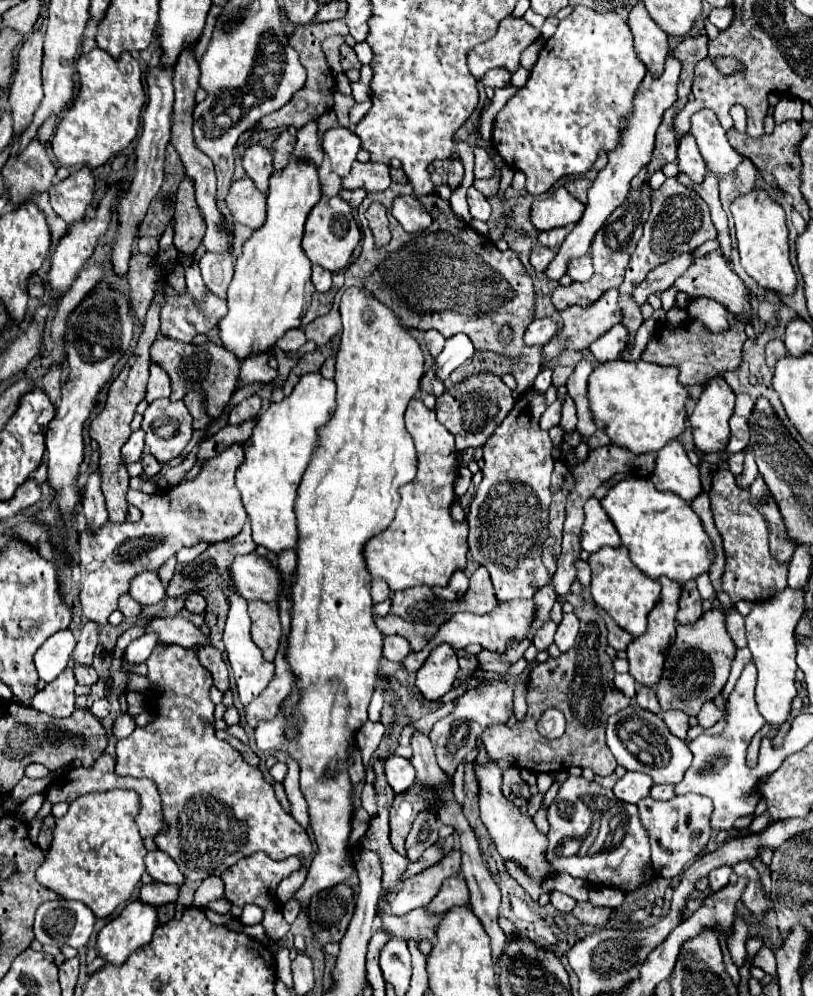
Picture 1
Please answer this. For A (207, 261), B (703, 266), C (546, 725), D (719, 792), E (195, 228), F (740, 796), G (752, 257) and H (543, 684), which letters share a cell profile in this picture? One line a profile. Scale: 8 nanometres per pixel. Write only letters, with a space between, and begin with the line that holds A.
A
B
C
D F
E
G
H

